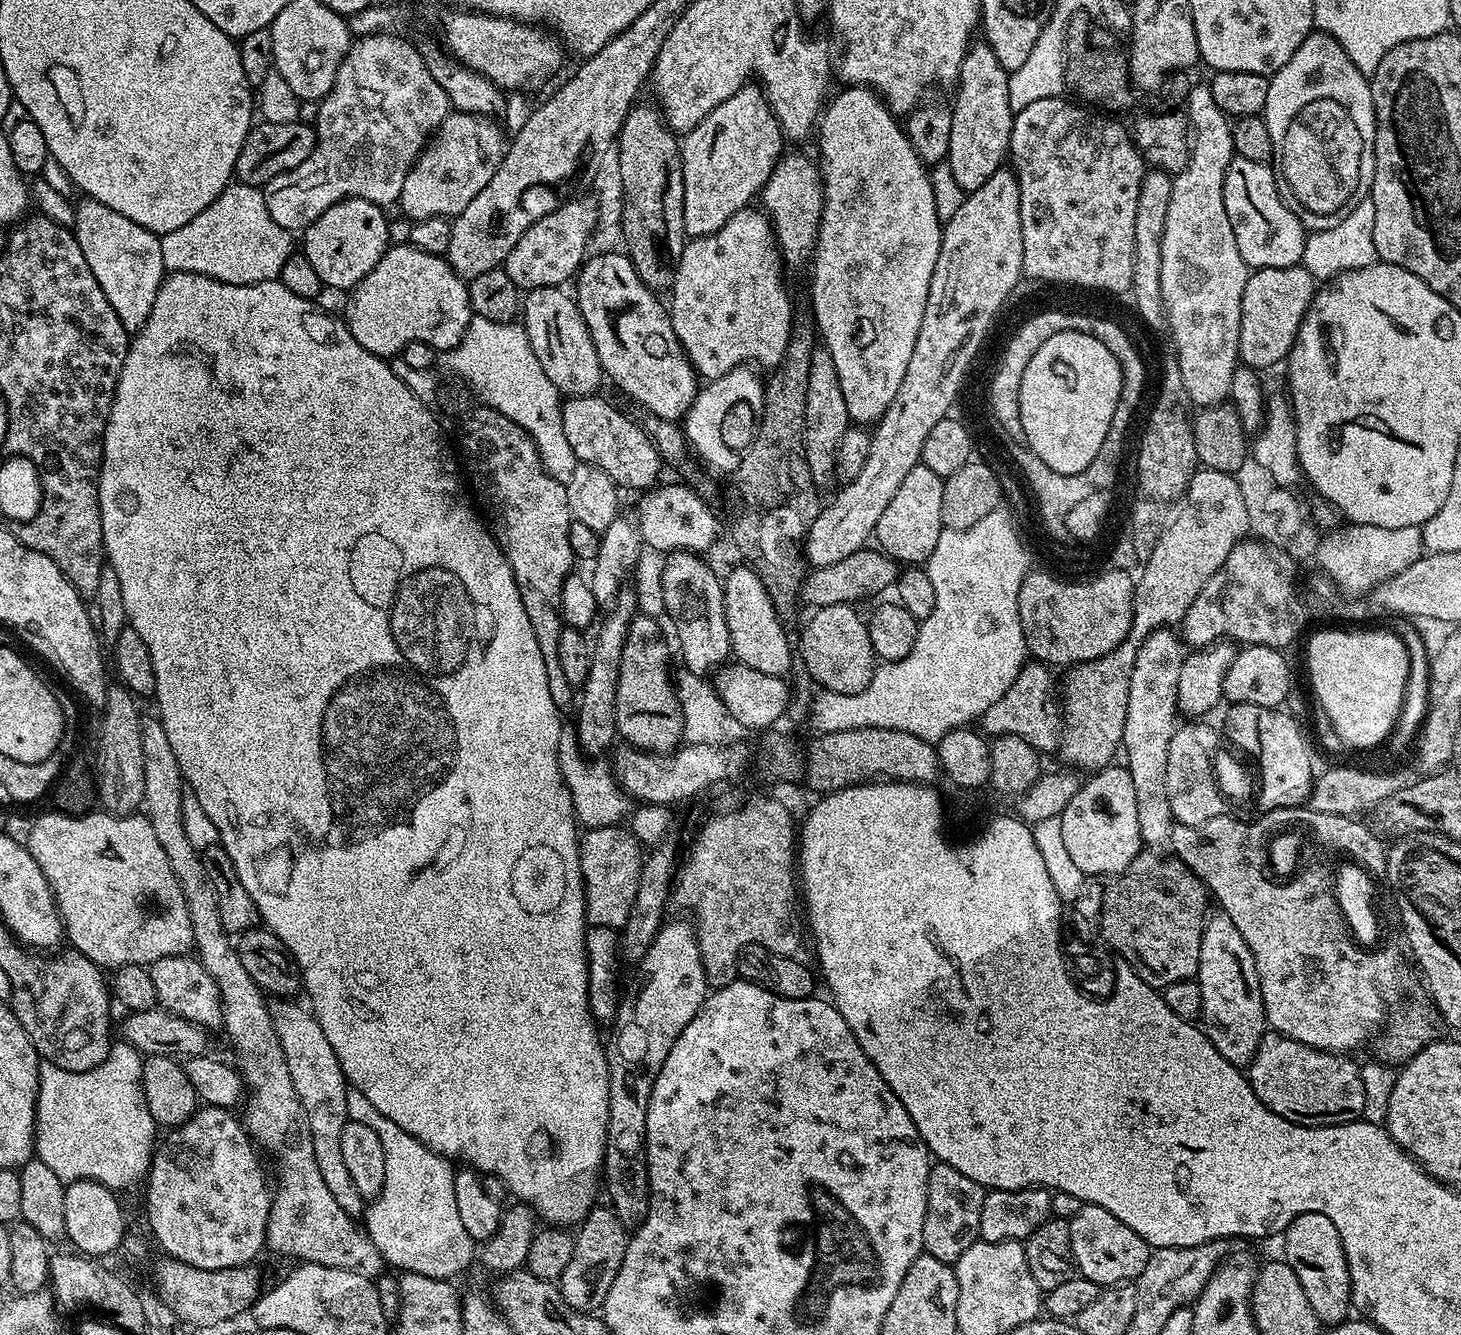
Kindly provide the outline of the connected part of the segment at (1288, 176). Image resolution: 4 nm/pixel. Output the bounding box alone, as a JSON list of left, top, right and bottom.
[1262,30,1376,232]

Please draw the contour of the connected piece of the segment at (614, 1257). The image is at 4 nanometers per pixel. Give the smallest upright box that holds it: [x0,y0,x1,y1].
[558,1207,630,1313]

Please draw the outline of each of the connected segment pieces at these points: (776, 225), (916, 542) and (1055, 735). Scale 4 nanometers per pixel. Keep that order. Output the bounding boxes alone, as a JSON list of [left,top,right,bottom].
[[758,155,824,268],[874,464,945,566],[982,662,1062,754]]

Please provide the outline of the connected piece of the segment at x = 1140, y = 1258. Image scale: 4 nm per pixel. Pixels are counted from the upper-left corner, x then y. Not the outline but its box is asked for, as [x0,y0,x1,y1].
[1068,1204,1150,1286]

